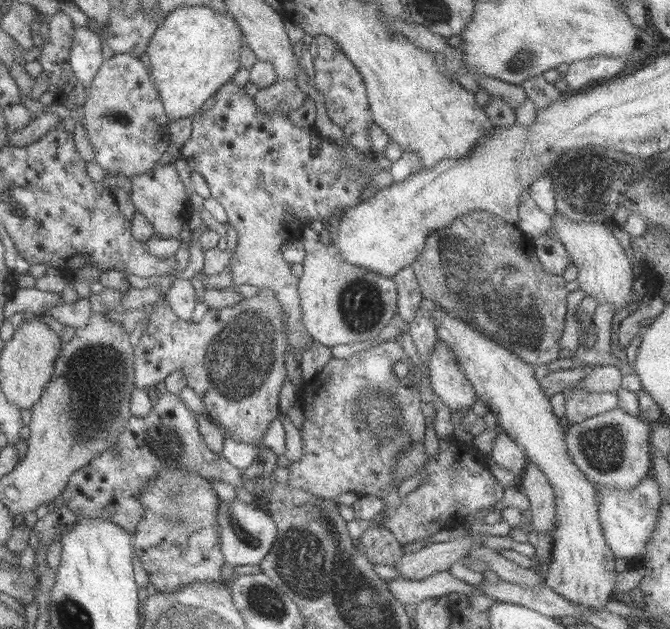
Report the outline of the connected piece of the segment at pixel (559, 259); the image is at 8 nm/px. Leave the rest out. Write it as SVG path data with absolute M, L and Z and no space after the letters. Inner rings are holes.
M542 235L532 241L538 262L552 274L562 275L571 264L570 256L565 246L555 237Z

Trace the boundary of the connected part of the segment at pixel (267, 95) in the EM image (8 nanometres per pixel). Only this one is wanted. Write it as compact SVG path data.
M286 79L276 81L268 88L261 88L254 96L256 106L262 112L274 114L276 111L289 114L292 110L300 108L304 102L304 93L299 89L297 81Z

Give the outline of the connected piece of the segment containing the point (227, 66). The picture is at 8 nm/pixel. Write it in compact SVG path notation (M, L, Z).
M180 6L166 16L151 37L145 52L150 58L152 80L159 90L165 114L171 122L200 113L200 108L208 98L234 78L234 74L242 67L240 49L244 44L245 38L239 25L230 16L218 14L208 6Z

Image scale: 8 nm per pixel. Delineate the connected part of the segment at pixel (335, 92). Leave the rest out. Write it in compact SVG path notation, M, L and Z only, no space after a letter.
M320 35L314 38L308 47L317 74L315 83L325 100L328 115L334 125L338 125L349 139L350 143L360 152L373 155L372 145L368 138L367 129L374 123L372 111L368 105L368 97L364 79L353 62L336 47L336 43Z

